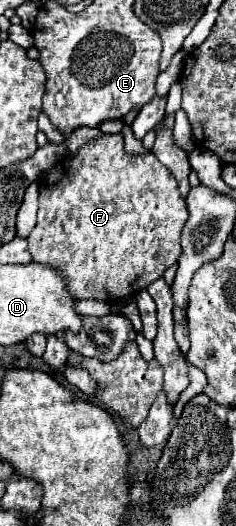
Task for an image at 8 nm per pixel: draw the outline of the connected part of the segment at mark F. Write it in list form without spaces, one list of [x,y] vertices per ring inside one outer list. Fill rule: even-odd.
[[[103,134],[83,144],[77,154],[59,160],[39,182],[39,218],[27,238],[33,262],[49,264],[65,274],[71,294],[105,302],[127,300],[163,278],[163,272],[179,260],[179,236],[187,222],[185,200],[179,198],[177,180],[151,152],[127,154],[121,134]]]

